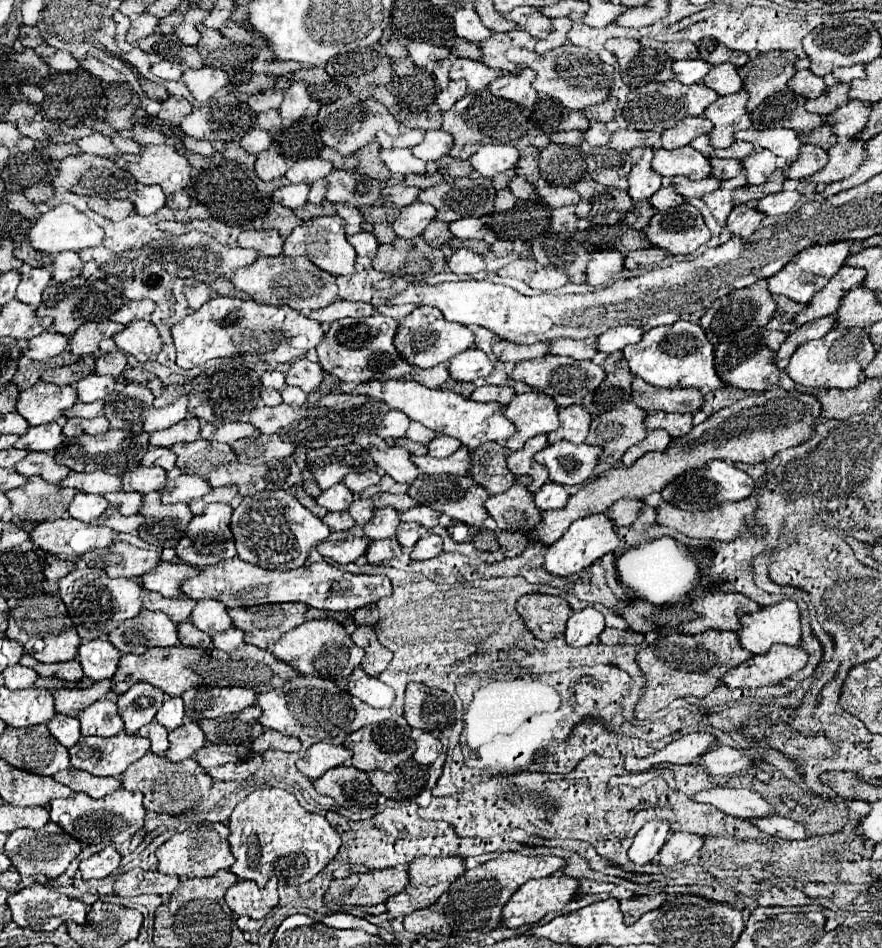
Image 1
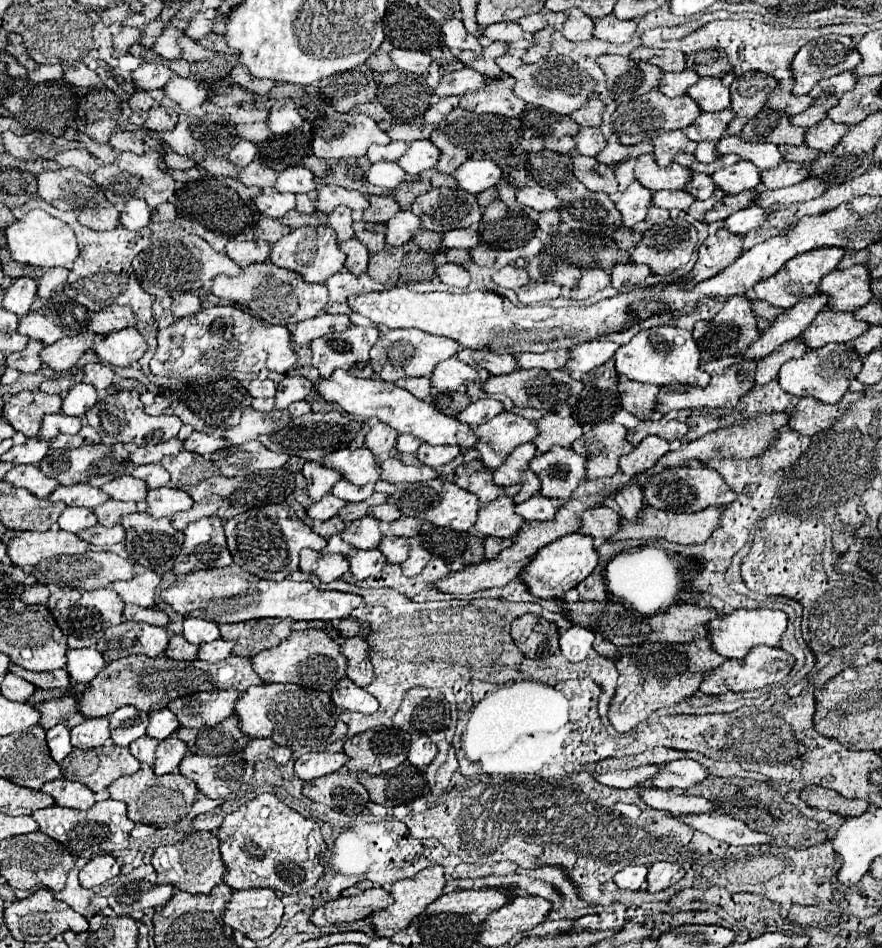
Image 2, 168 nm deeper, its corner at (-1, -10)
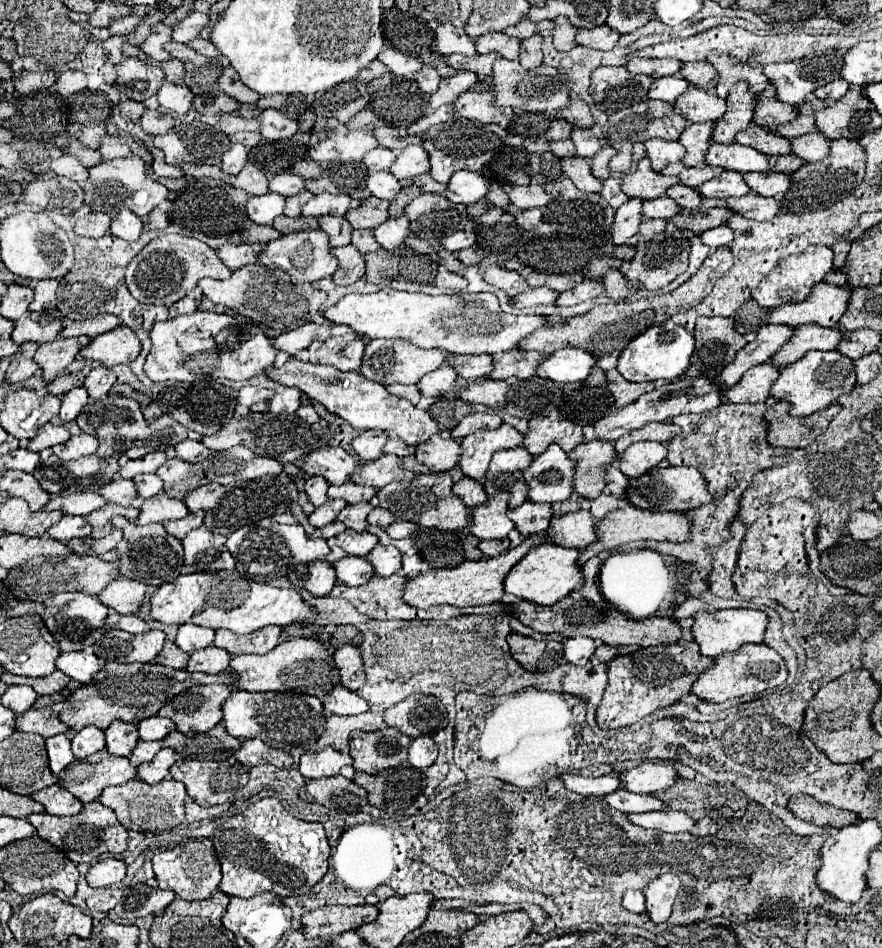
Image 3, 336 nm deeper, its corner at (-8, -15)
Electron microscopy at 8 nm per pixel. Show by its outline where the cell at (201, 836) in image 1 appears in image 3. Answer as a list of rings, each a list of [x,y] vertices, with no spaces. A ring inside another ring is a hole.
[[[189,837],[189,839],[183,839],[171,851],[155,853],[153,871],[155,871],[155,877],[157,877],[161,889],[171,889],[187,901],[201,901],[201,899],[211,897],[211,893],[221,883],[221,863],[217,859],[213,841],[203,839],[203,837]]]

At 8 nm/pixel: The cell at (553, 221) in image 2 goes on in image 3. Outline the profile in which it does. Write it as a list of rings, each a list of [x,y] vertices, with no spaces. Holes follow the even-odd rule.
[[[529,209],[529,211],[523,211],[521,215],[517,215],[515,221],[524,230],[529,231],[535,229],[539,223],[543,223],[543,213],[541,213],[541,209]]]

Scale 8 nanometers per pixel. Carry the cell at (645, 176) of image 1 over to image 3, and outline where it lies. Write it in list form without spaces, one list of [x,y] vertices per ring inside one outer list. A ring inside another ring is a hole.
[[[629,199],[617,209],[615,223],[613,223],[613,243],[615,245],[627,243],[639,231],[639,225],[643,221],[641,207],[643,207],[643,199]]]

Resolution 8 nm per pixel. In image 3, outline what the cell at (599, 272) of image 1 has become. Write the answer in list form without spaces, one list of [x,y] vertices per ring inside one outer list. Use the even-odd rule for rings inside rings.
[[[585,279],[583,283],[575,285],[573,289],[565,291],[559,295],[557,299],[557,305],[565,307],[565,305],[577,305],[577,303],[583,303],[587,299],[593,299],[593,297],[599,297],[605,293],[605,285],[597,279]]]

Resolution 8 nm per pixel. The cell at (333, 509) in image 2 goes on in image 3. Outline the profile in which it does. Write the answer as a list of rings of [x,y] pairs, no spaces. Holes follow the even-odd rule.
[[[329,499],[325,505],[317,507],[317,509],[309,515],[309,523],[311,523],[313,527],[319,527],[319,529],[321,529],[321,527],[333,523],[333,521],[337,519],[339,511],[341,511],[345,505],[347,505],[347,503],[345,503],[343,499]]]

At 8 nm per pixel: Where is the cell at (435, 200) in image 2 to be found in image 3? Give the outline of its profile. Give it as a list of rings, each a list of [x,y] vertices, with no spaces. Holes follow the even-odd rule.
[[[421,193],[407,207],[405,215],[411,221],[411,231],[421,239],[443,239],[463,229],[471,217],[467,205],[451,203],[445,195]]]

